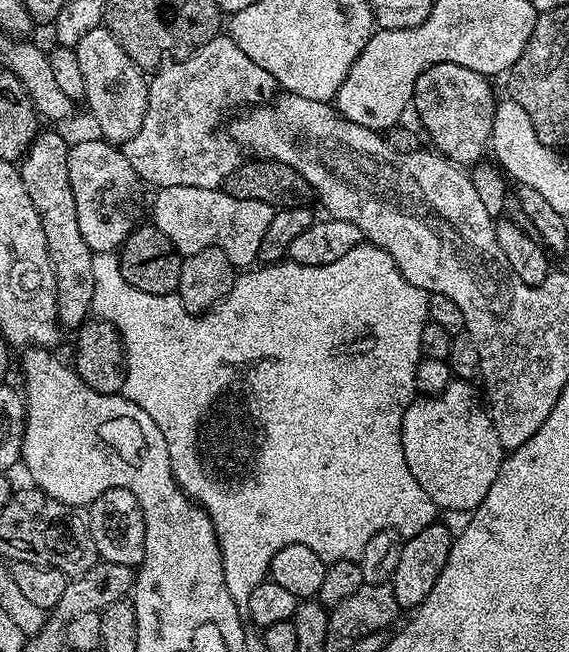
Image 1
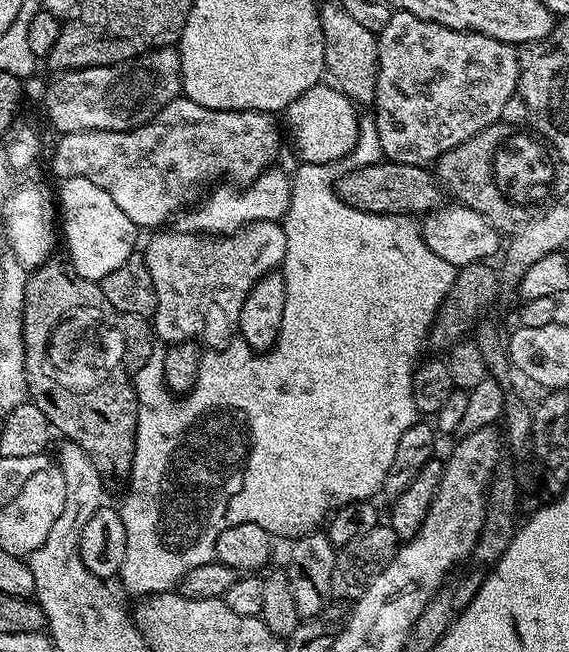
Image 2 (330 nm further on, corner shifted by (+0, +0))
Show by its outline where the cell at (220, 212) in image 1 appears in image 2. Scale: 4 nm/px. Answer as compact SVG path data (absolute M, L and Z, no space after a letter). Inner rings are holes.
M259 220L226 236L197 234L187 230L160 230L142 255L154 278L156 315L154 331L165 345L195 341L205 332L212 340L228 342L237 335L240 311L246 296L267 272L277 271L286 258L283 223Z

